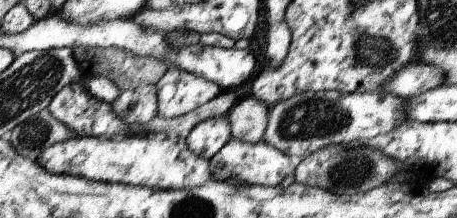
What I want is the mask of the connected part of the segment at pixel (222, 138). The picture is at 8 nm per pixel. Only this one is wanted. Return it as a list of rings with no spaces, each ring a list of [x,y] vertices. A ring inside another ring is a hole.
[[[226,115],[209,118],[195,125],[185,141],[191,153],[210,161],[231,141],[231,136],[231,123]]]

